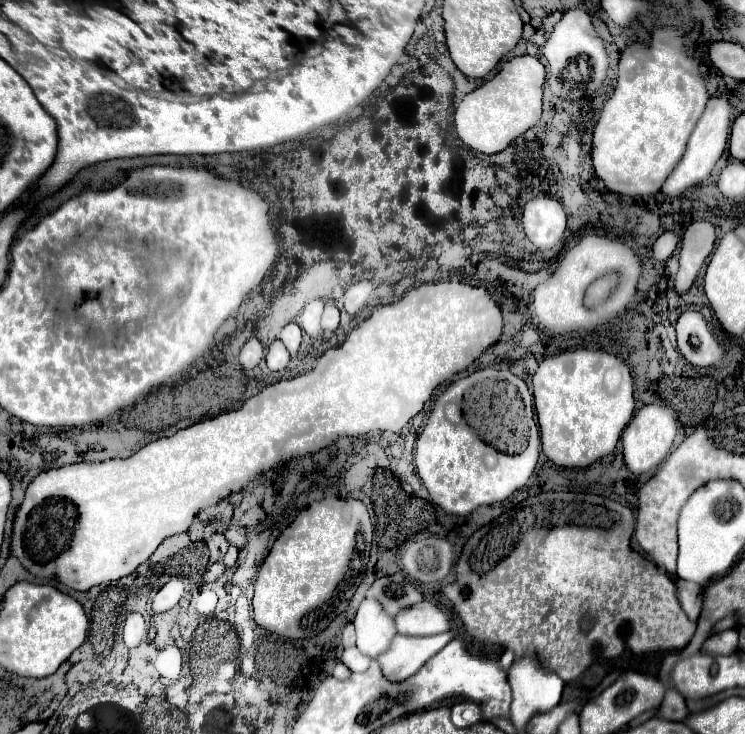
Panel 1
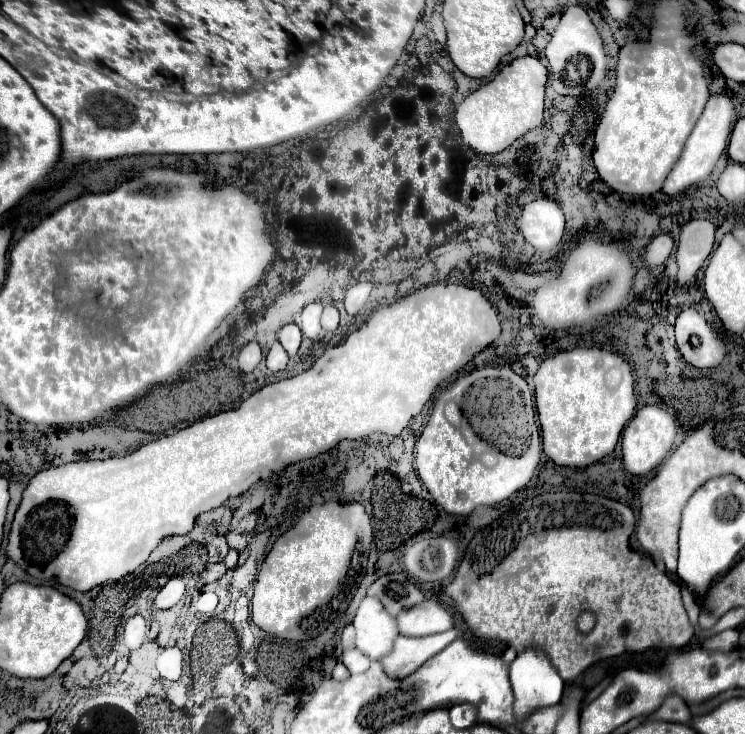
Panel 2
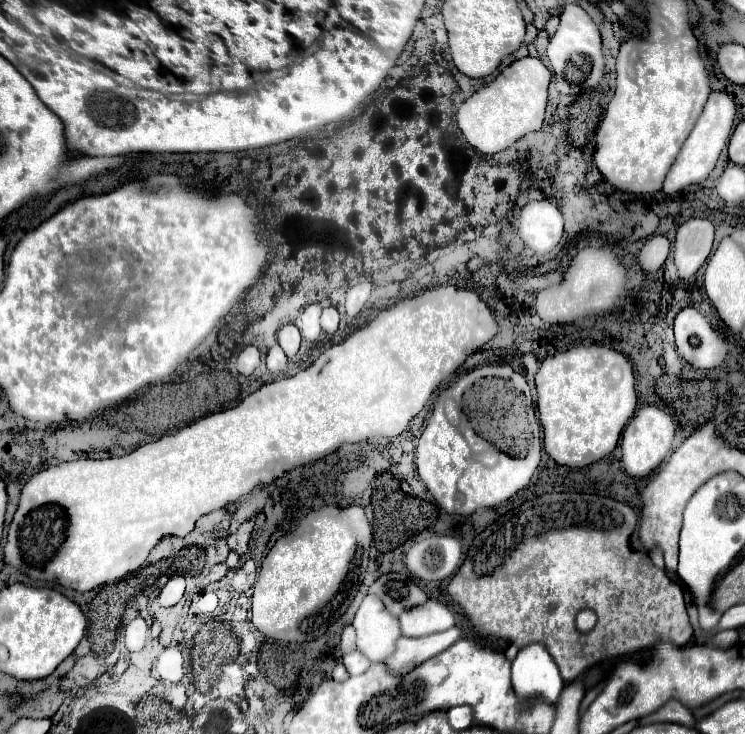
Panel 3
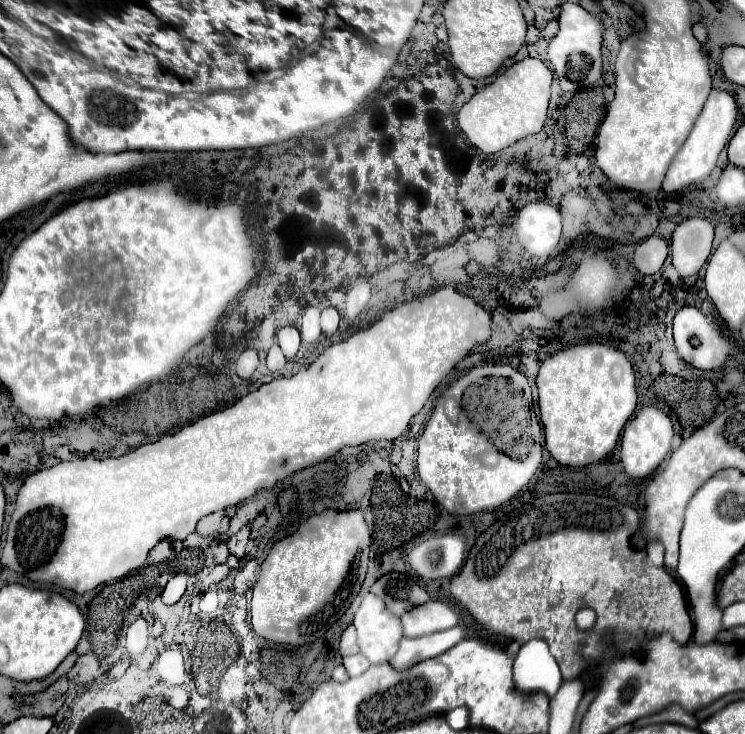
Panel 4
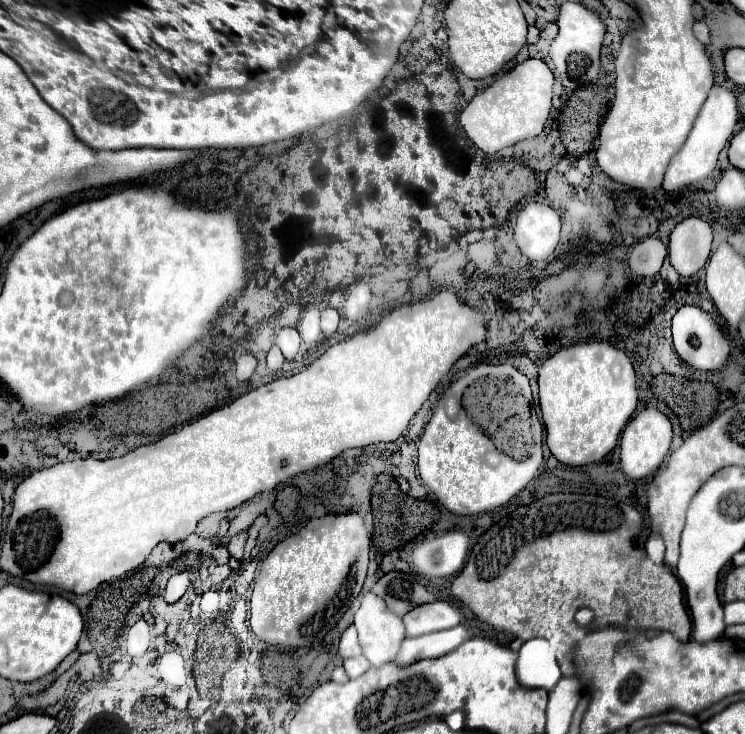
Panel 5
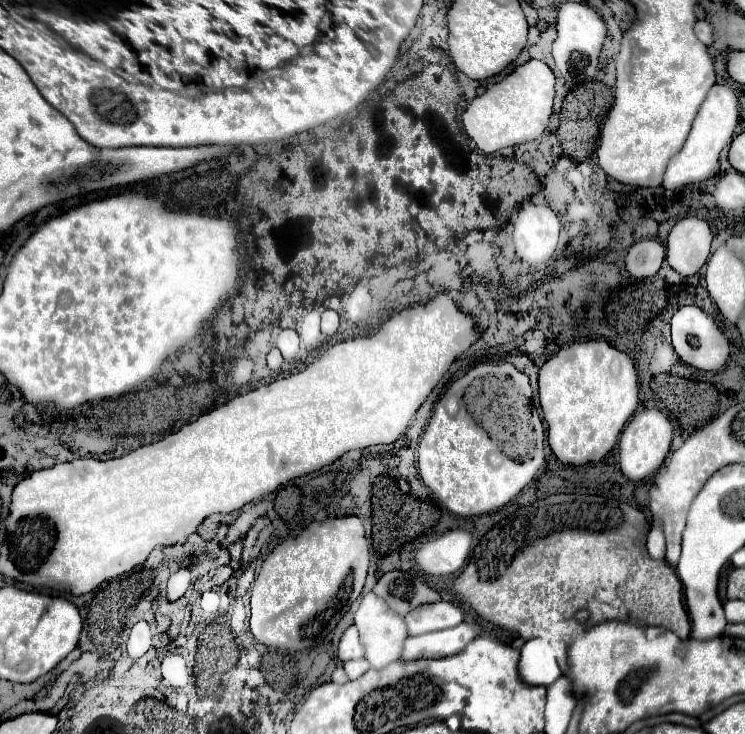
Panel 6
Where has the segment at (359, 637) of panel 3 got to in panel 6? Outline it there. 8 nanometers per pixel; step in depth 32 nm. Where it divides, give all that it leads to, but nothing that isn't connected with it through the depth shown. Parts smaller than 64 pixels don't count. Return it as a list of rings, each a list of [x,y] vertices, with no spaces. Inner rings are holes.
[[[368,592],[362,598],[362,602],[356,610],[356,628],[358,628],[358,634],[360,634],[360,642],[364,644],[366,660],[370,662],[372,668],[384,668],[384,666],[388,666],[388,664],[392,664],[400,658],[402,644],[408,638],[404,618],[398,616],[396,612],[392,612],[388,608],[388,604],[384,600],[380,600],[374,592]]]

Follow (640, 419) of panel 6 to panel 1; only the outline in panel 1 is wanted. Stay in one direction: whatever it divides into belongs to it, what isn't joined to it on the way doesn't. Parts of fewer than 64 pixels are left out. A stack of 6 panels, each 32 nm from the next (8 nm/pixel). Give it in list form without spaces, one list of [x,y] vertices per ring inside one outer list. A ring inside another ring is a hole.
[[[666,404],[642,406],[622,434],[624,462],[626,462],[628,470],[634,474],[646,474],[646,472],[658,468],[672,448],[676,430],[678,430],[678,416],[670,406],[666,406]]]

